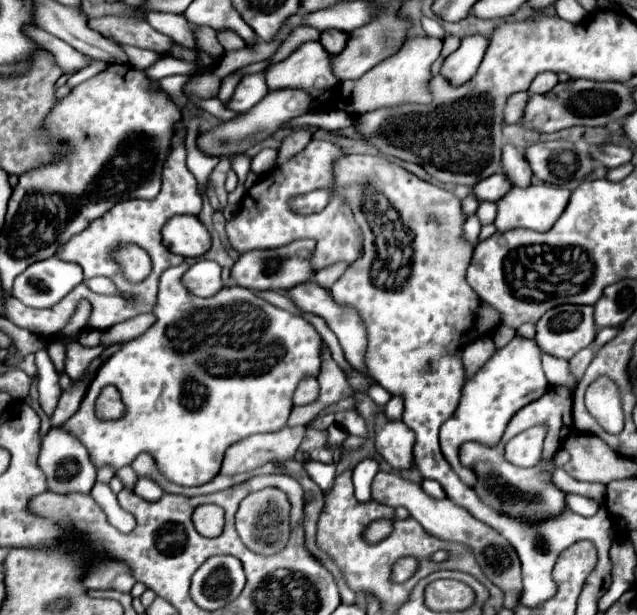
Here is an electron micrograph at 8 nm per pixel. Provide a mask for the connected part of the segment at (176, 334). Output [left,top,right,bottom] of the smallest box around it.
[62,263,324,487]

